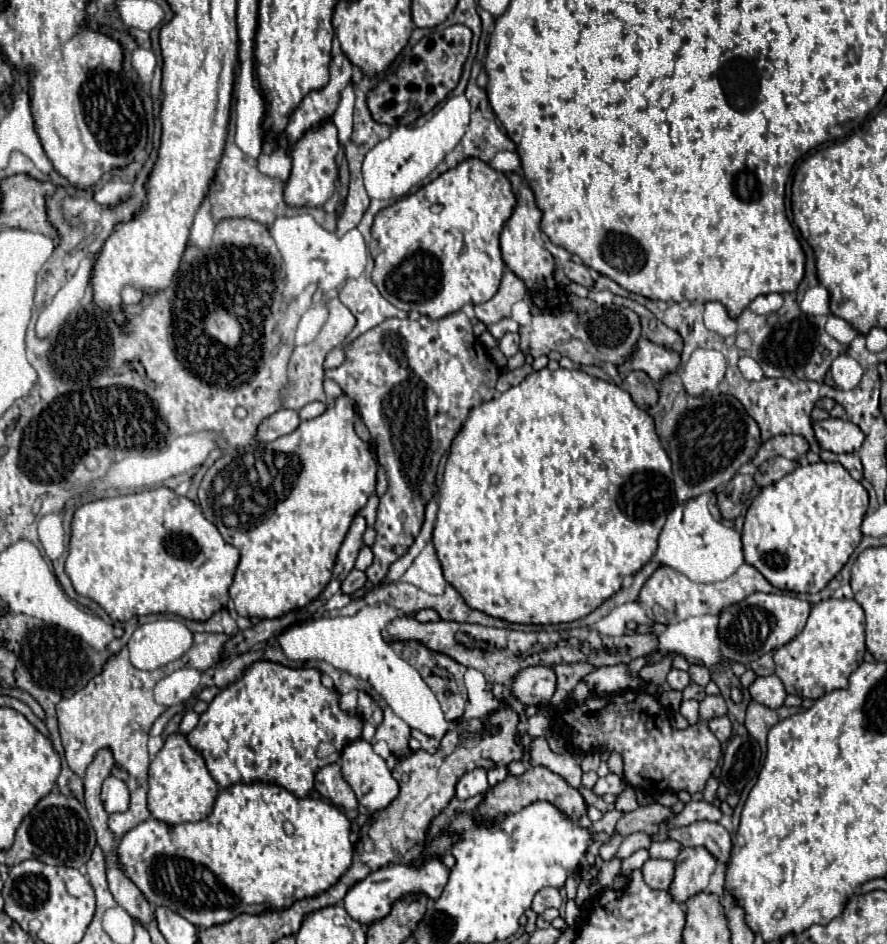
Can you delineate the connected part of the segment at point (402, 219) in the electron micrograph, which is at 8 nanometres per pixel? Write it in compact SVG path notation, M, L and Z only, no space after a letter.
M466 158L462 164L458 164L456 168L444 172L442 176L438 176L436 180L432 180L430 184L422 186L418 192L410 194L410 196L404 196L400 198L398 202L394 202L392 206L380 210L374 218L374 224L372 224L372 236L376 238L378 246L380 246L380 254L374 258L376 264L374 264L374 272L372 272L372 282L374 286L380 290L380 294L390 302L394 304L396 308L400 310L406 310L406 312L420 312L428 318L444 318L452 312L458 312L464 304L480 304L480 302L486 302L494 296L494 292L498 292L498 284L502 282L502 272L504 272L504 260L502 260L502 252L500 252L500 232L502 232L502 226L504 222L510 218L512 210L514 210L514 204L516 204L516 194L512 192L512 186L510 186L510 180L494 170L492 166L488 166L486 162L478 160L478 158Z

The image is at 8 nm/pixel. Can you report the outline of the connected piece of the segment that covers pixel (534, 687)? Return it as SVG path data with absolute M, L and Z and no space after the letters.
M524 668L512 682L512 694L524 704L544 706L556 690L556 674L552 668Z

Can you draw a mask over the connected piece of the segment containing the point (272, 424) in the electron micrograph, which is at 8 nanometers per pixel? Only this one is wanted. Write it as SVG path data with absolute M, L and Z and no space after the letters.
M278 410L276 414L272 414L270 418L266 418L262 422L262 426L258 428L258 440L260 442L272 442L278 436L286 436L290 432L294 432L294 428L298 428L300 424L300 416L294 410Z

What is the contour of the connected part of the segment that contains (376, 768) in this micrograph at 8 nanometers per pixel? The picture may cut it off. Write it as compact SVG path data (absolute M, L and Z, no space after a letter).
M356 740L356 742L348 744L344 748L344 752L342 752L340 764L342 764L342 776L344 776L344 780L352 786L352 790L356 792L358 802L370 814L386 808L398 796L398 782L392 778L386 762L372 750L372 744L368 744L366 740Z

